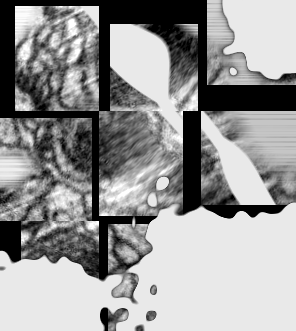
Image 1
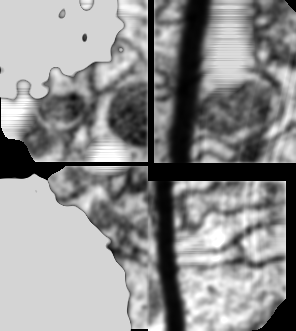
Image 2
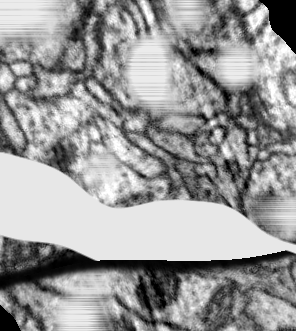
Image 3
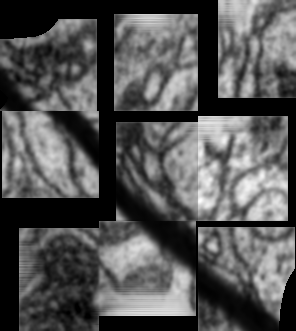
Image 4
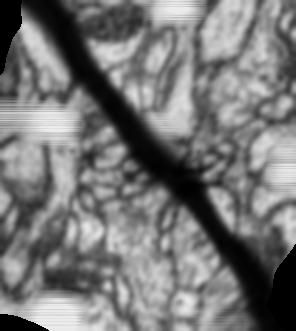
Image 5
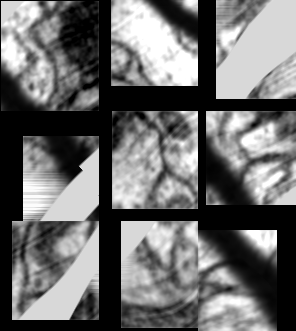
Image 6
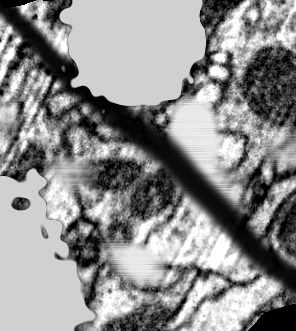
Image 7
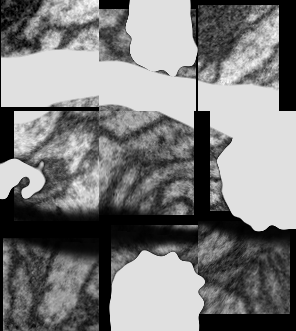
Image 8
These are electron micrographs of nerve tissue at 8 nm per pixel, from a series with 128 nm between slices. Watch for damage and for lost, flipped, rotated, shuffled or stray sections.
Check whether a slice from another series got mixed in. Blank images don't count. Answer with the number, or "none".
8

